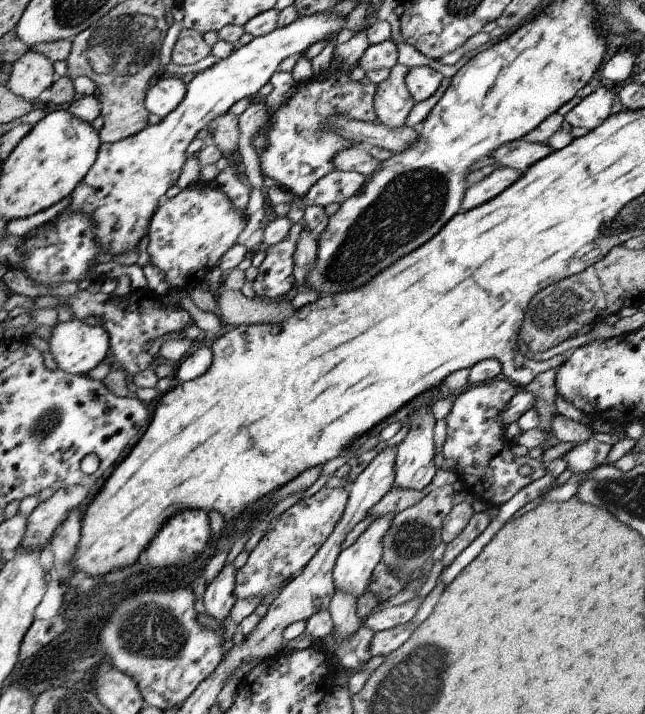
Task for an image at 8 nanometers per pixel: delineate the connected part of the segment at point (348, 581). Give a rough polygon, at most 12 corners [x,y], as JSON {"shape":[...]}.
{"shape":[[394,515],[376,518],[332,570],[335,590],[368,591]]}

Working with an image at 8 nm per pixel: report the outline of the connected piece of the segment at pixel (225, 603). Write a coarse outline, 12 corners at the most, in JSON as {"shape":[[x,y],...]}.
{"shape":[[225,564],[206,586],[204,614],[221,622],[230,616],[237,571]]}

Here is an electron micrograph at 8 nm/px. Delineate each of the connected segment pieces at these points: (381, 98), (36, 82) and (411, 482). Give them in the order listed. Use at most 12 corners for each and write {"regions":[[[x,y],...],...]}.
{"regions":[[[397,63],[376,86],[374,112],[388,128],[405,126],[416,103],[410,68]],[[30,48],[6,84],[34,102],[54,83],[54,61]],[[432,405],[405,420],[394,487],[422,491],[436,475]]]}

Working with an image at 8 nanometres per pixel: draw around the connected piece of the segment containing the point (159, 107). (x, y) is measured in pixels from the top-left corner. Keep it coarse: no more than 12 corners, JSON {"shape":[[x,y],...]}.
{"shape":[[164,78],[147,92],[149,113],[164,119],[186,96],[180,78]]}

